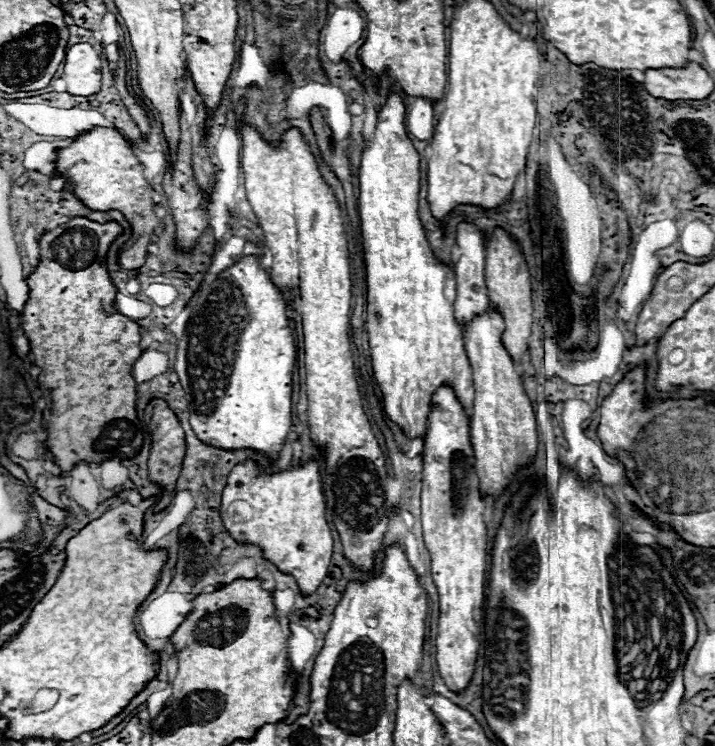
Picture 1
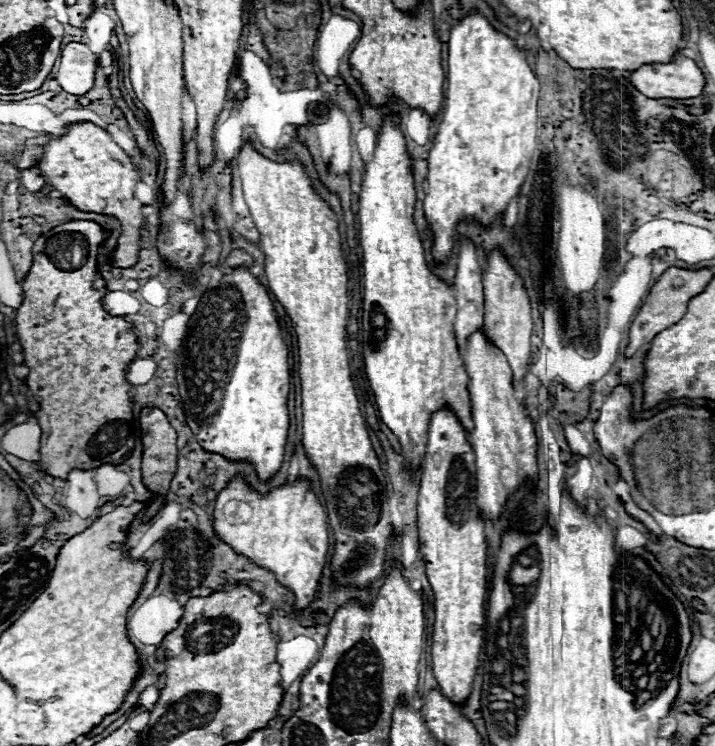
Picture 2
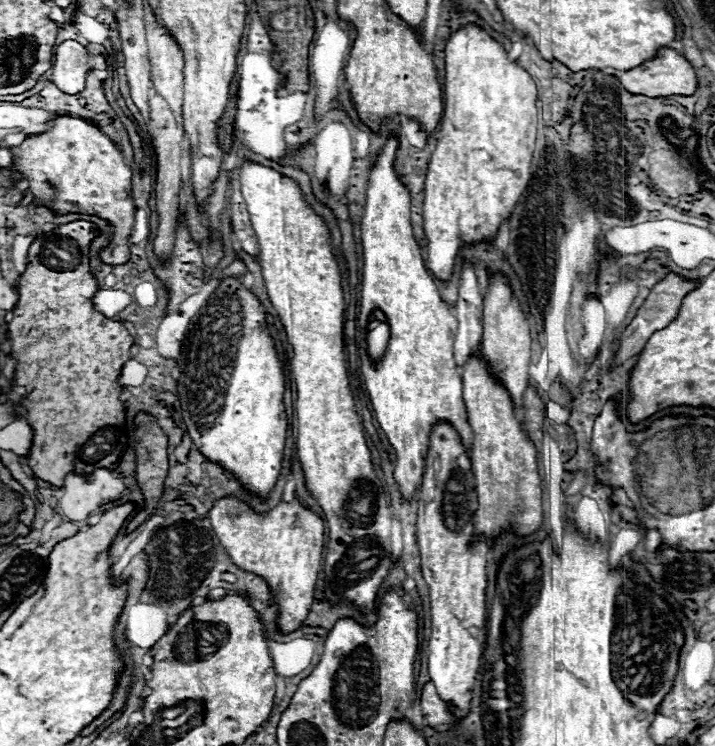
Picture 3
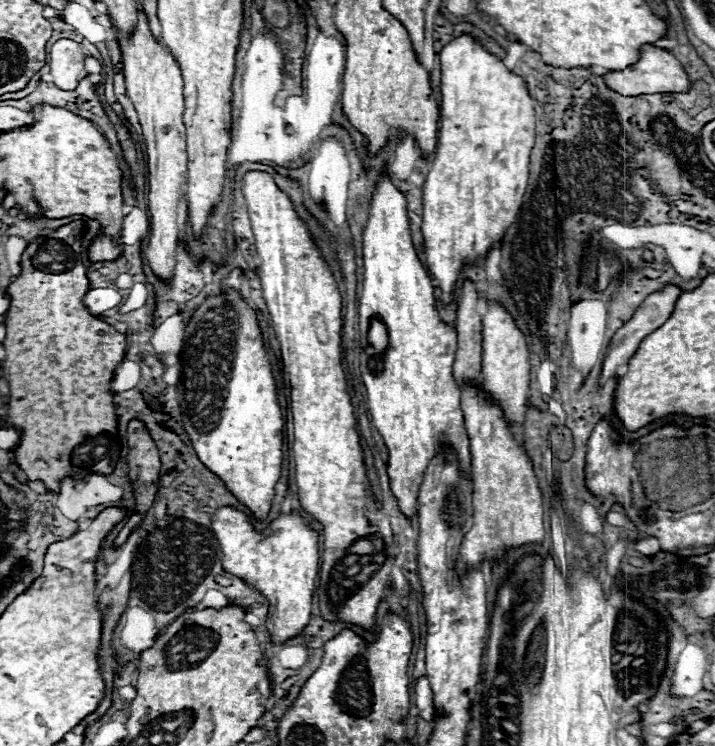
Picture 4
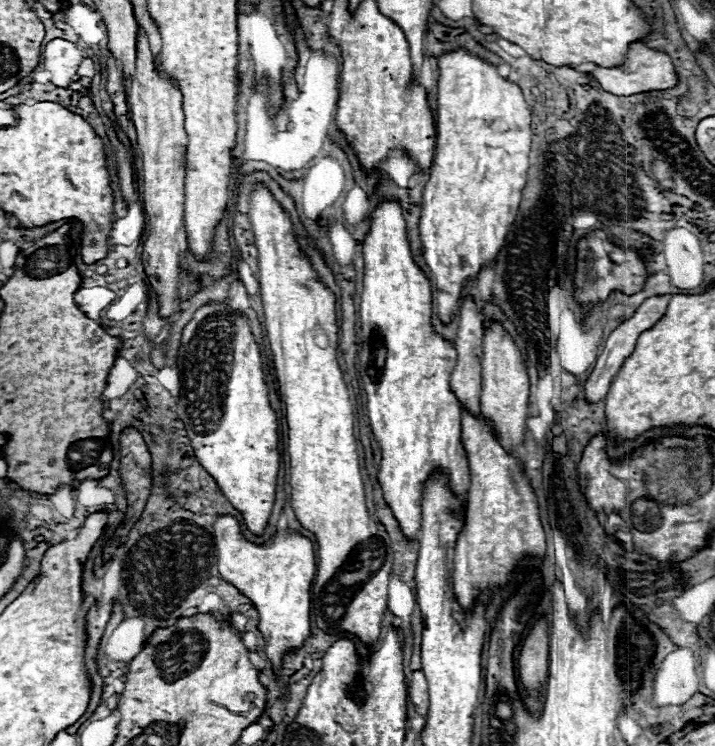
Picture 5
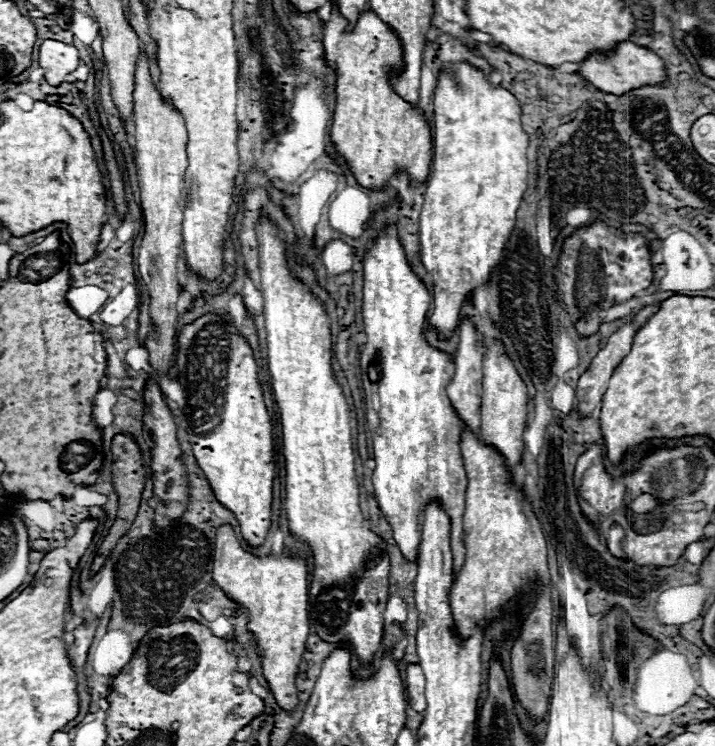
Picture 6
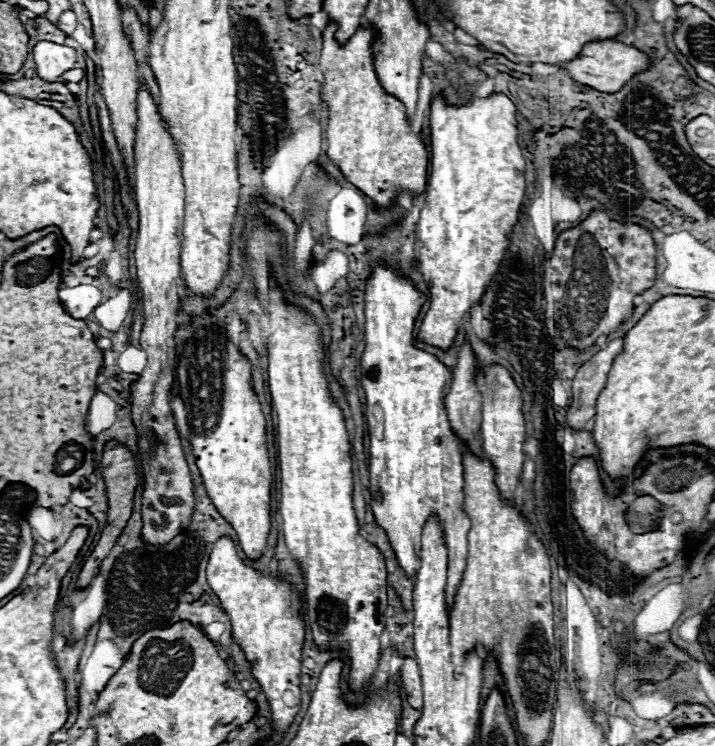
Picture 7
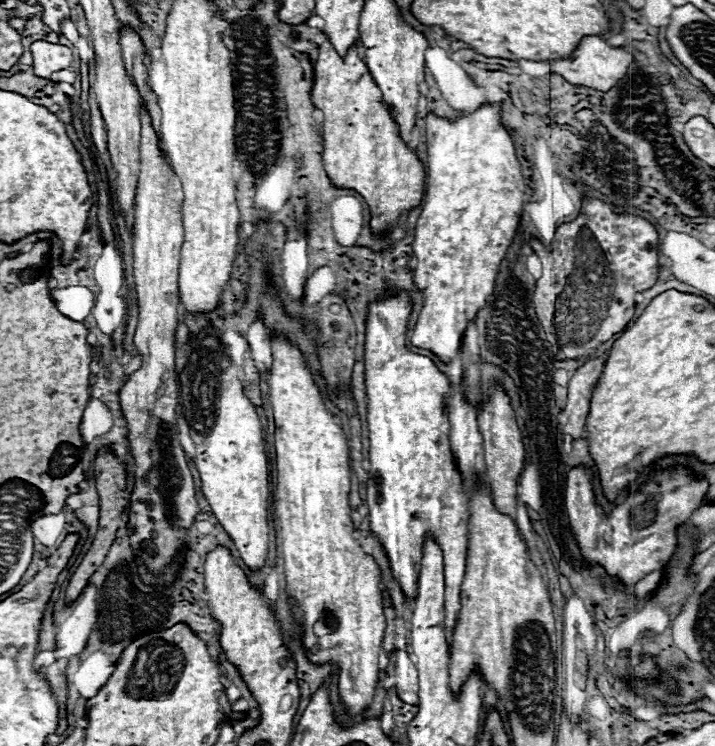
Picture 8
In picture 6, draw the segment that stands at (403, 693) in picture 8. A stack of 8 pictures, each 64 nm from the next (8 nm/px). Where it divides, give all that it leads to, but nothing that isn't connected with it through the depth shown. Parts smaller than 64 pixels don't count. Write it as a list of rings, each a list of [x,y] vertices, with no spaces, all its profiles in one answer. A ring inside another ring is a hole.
[[[406,664],[406,692],[408,704],[416,712],[424,712],[426,698],[424,698],[424,674],[418,664]]]

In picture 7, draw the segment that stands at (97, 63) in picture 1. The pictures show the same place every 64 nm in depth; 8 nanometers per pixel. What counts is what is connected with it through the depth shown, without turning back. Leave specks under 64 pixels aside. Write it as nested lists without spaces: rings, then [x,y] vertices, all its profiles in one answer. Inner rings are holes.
[[[42,40],[32,48],[36,74],[46,82],[56,82],[62,72],[72,70],[76,64],[76,50],[64,44]]]

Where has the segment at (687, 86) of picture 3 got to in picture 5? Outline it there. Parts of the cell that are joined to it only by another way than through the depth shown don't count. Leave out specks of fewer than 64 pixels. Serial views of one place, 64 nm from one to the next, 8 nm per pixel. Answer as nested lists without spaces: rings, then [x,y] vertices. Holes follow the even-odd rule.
[[[632,42],[628,46],[624,64],[614,66],[614,68],[596,66],[590,74],[594,76],[594,80],[606,92],[616,94],[616,96],[630,96],[630,94],[650,92],[650,90],[666,90],[666,88],[672,88],[676,84],[676,80],[678,80],[676,78],[676,72],[674,72],[674,66],[672,66],[672,60],[664,52],[658,52],[654,48],[648,48],[642,42]]]

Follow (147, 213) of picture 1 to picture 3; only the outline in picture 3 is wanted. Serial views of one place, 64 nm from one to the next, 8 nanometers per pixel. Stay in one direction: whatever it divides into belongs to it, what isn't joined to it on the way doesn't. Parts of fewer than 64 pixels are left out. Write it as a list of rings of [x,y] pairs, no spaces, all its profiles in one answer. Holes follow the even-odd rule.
[[[58,114],[52,118],[52,126],[44,132],[36,132],[36,134],[28,134],[24,138],[22,144],[18,146],[6,146],[12,152],[12,166],[10,172],[16,174],[22,180],[28,180],[28,184],[32,186],[30,192],[38,192],[42,194],[42,198],[46,200],[44,206],[48,206],[54,214],[62,216],[62,214],[70,214],[70,212],[78,212],[78,214],[90,214],[90,216],[98,216],[106,222],[112,224],[114,228],[114,236],[110,240],[110,244],[106,248],[100,250],[100,260],[106,264],[124,264],[130,258],[130,230],[132,230],[132,222],[134,222],[134,202],[130,198],[130,180],[132,180],[132,172],[126,166],[120,150],[116,148],[116,144],[94,124],[86,122],[84,118],[72,116],[72,114]]]

